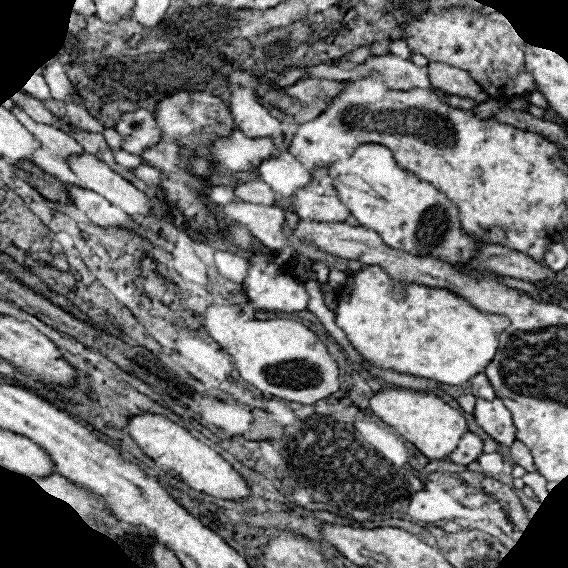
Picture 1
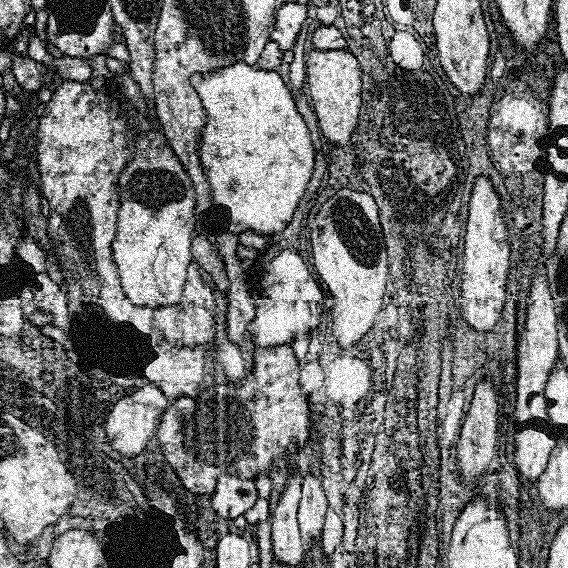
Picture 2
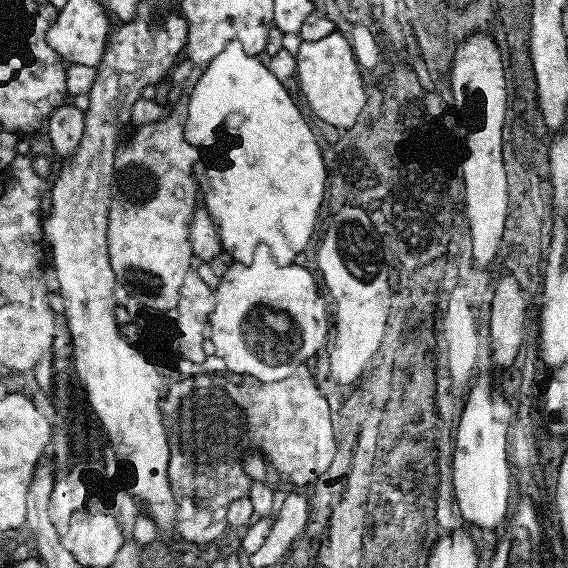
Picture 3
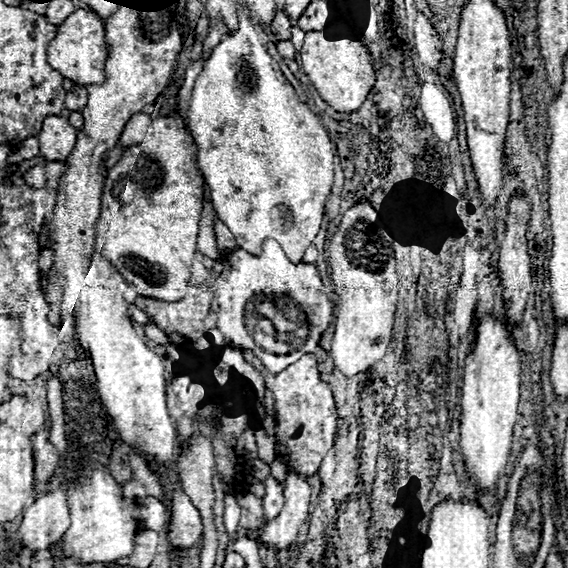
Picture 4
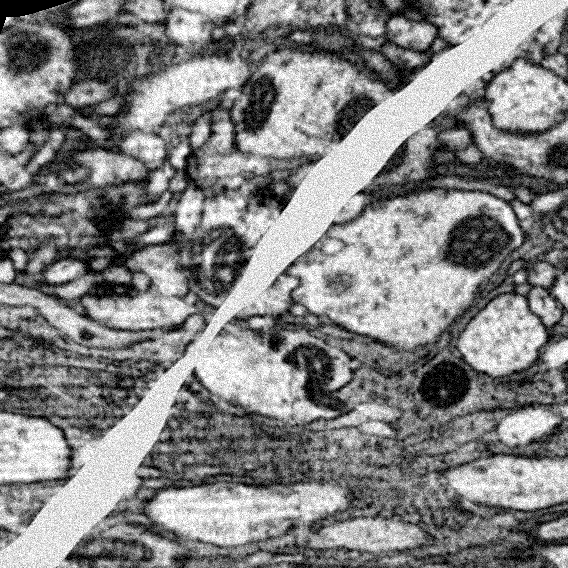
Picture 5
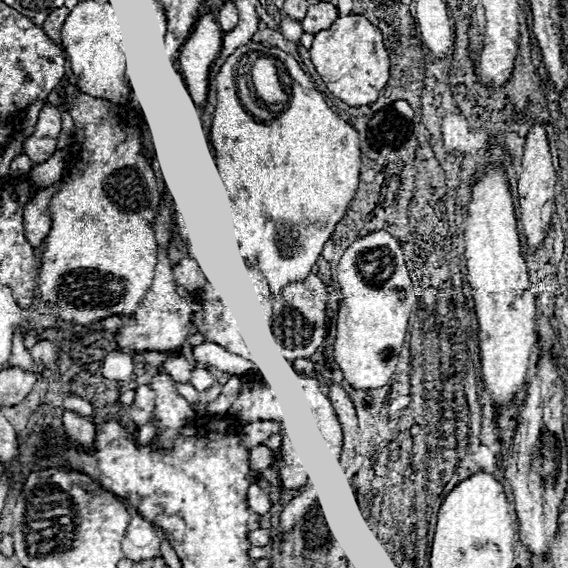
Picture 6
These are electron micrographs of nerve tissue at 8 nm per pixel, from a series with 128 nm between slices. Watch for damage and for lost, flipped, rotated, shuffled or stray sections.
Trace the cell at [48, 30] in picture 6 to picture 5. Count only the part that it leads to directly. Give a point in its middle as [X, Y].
[556, 62]

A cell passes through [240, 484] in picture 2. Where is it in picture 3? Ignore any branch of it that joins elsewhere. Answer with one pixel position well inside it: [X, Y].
[240, 511]

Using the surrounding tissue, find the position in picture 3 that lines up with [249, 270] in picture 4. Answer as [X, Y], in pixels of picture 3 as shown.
[244, 281]

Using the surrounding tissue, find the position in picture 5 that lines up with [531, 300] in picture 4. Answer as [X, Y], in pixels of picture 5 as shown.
[290, 552]

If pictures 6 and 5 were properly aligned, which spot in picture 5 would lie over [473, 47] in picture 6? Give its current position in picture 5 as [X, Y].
[524, 459]

